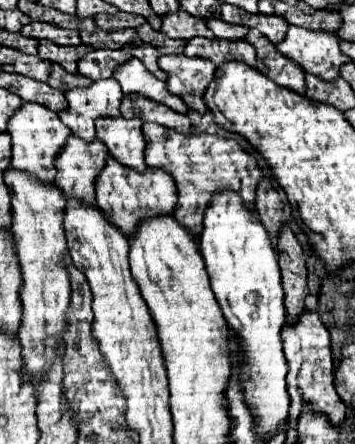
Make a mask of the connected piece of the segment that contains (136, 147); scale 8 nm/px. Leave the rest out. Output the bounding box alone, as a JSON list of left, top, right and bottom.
[97,118,145,172]

